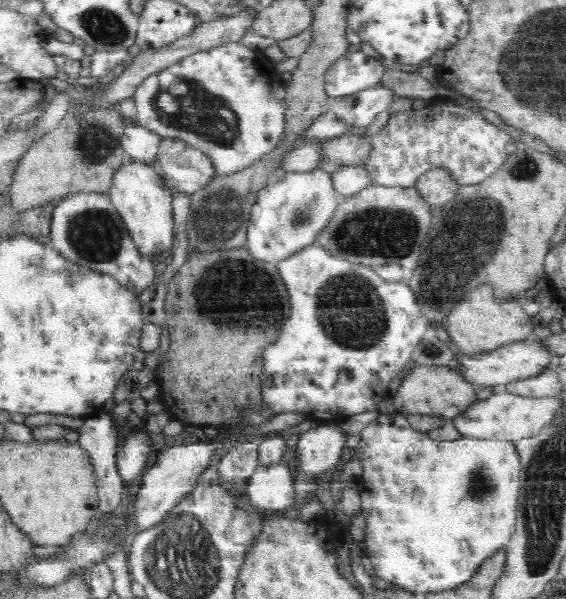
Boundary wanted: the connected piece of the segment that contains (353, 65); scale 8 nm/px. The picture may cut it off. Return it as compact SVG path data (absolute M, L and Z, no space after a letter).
M347 52L325 74L329 100L347 97L380 84L384 67L364 52Z

